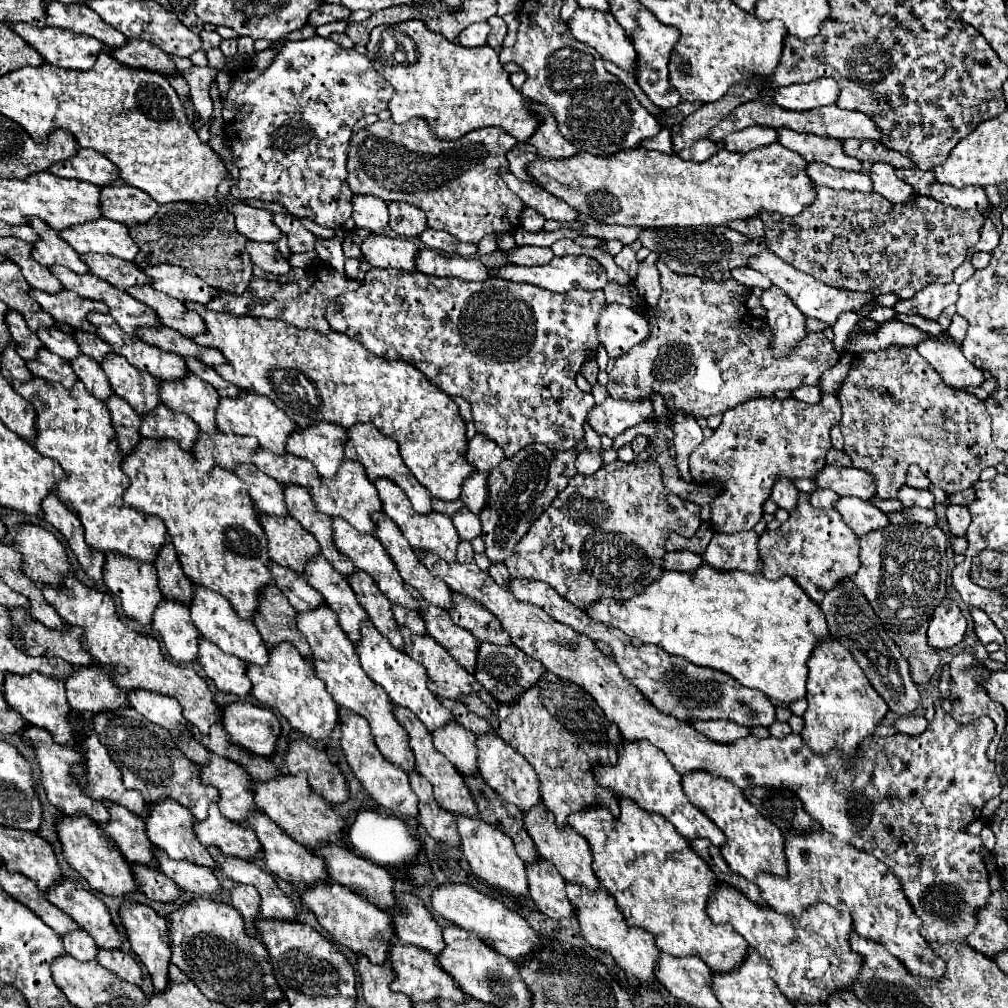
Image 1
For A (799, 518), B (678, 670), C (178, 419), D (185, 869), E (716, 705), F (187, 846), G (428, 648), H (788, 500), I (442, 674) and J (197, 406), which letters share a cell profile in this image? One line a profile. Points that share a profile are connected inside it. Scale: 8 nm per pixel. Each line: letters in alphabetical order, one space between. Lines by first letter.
A
B E
C
D
F
G I
H
J

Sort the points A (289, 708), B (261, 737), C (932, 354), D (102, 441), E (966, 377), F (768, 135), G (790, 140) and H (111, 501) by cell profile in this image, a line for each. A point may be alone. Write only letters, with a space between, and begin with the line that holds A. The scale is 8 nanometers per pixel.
A
B
C E
D H
F
G

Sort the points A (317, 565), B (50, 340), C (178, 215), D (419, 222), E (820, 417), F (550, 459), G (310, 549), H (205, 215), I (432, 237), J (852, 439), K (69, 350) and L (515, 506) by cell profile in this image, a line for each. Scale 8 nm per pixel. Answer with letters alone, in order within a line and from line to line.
A
B K
C H
D
E
F L
G
I
J

